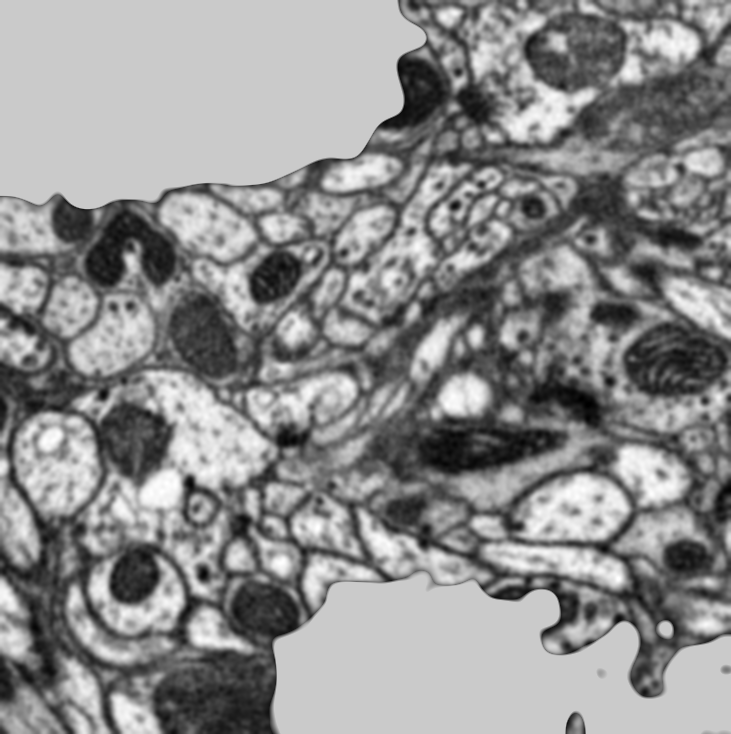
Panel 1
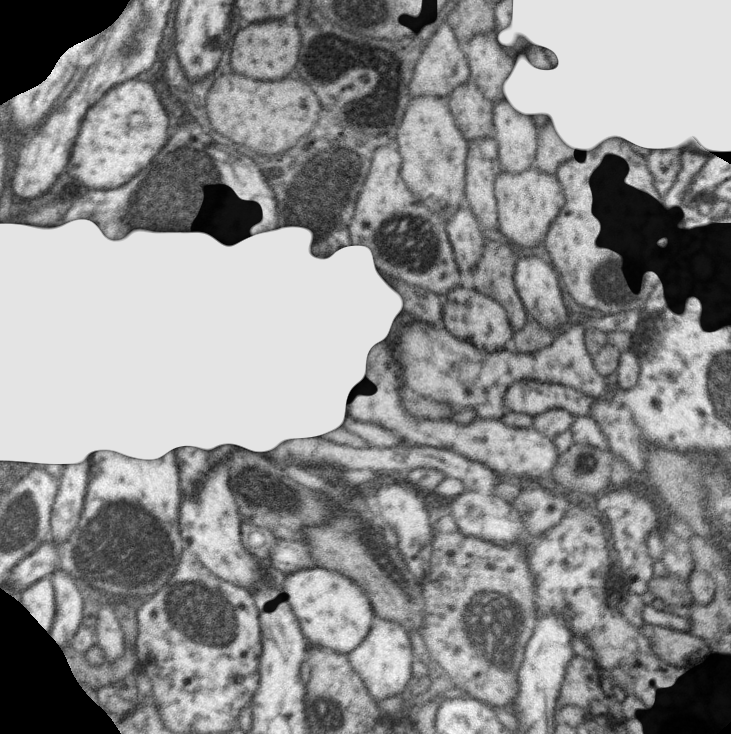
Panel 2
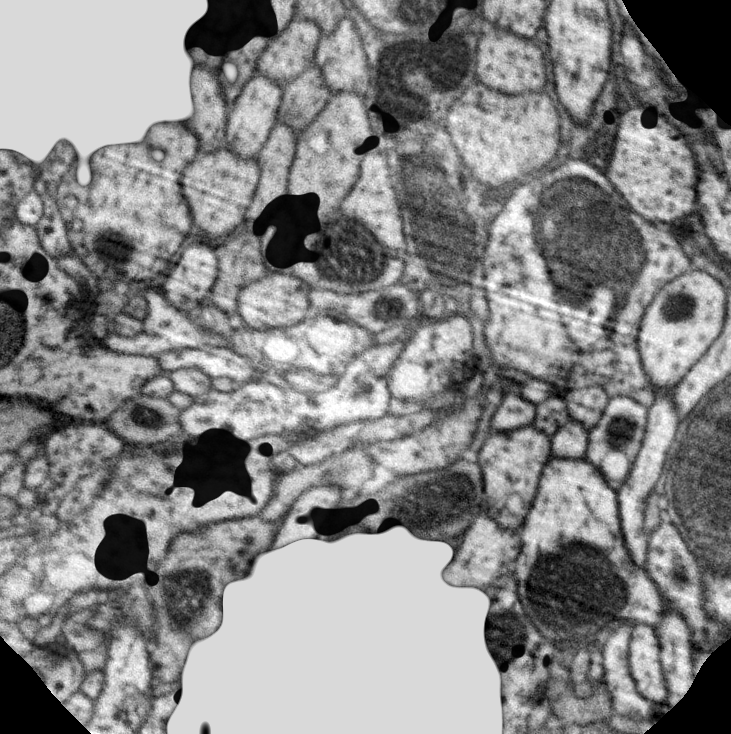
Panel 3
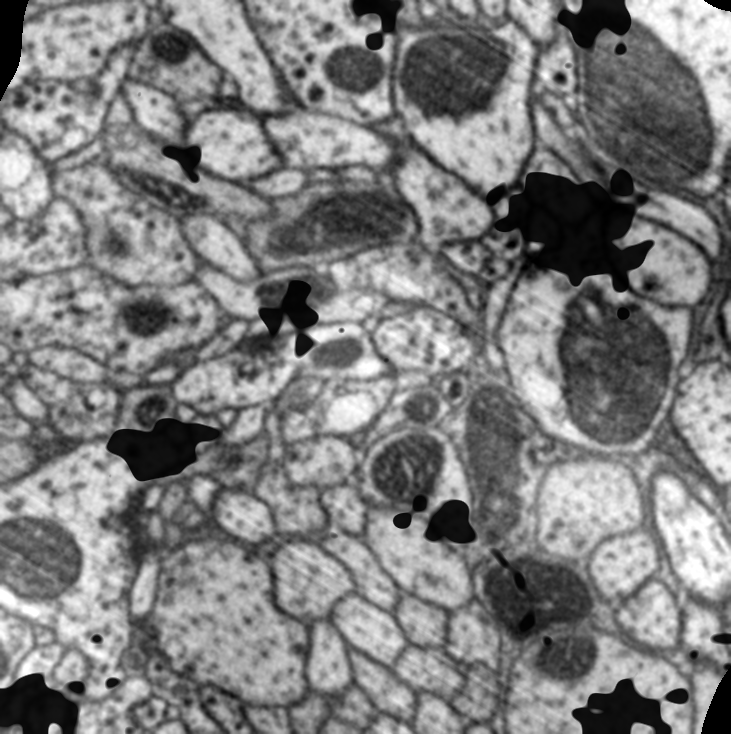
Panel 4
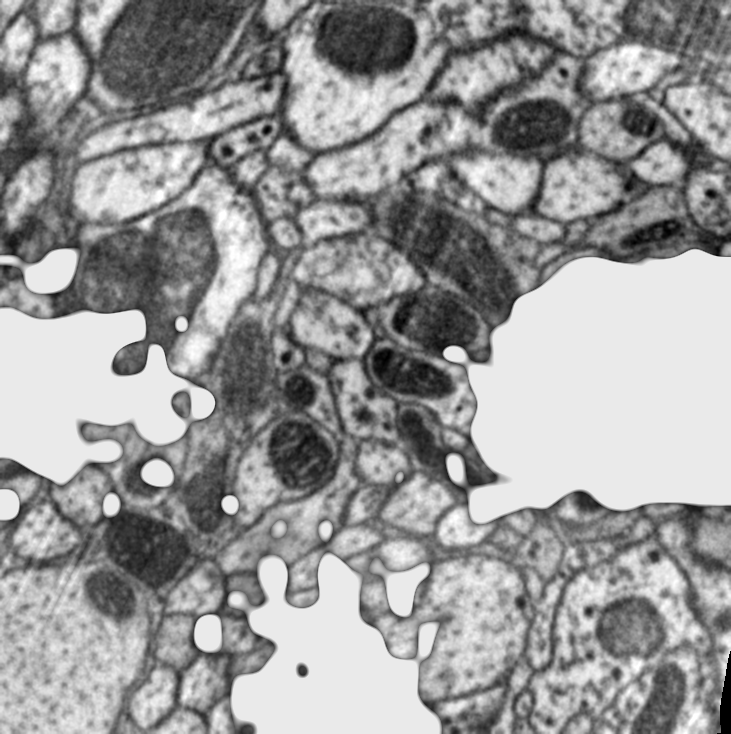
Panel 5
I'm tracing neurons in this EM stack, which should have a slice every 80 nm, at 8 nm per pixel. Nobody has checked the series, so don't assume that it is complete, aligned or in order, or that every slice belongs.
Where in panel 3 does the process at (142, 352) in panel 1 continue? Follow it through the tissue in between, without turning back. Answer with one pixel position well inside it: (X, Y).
(500, 137)

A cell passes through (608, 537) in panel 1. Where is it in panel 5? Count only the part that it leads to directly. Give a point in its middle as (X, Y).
(573, 187)

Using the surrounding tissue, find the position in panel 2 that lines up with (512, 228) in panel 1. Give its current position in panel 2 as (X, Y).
(556, 459)

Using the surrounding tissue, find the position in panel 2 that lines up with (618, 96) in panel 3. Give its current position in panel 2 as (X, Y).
(158, 67)

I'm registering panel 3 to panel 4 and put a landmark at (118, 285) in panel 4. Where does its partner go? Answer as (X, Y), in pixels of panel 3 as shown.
(174, 547)

